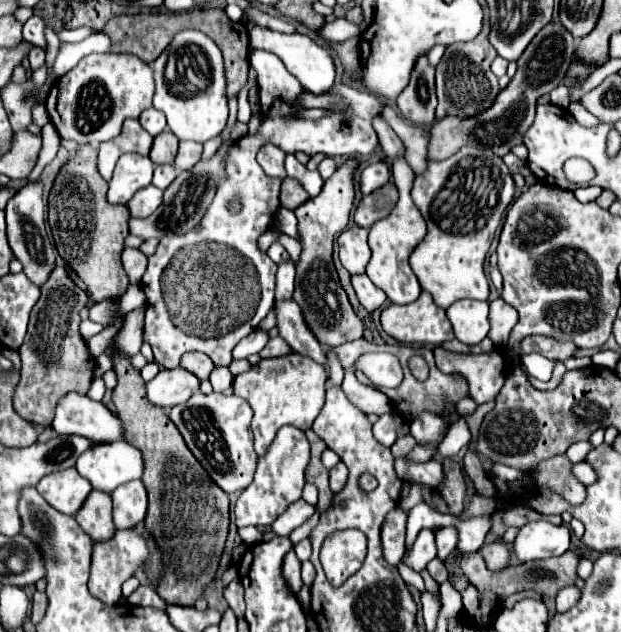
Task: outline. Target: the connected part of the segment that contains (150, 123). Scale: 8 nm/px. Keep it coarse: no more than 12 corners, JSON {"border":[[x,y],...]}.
{"border":[[156,108],[144,110],[138,120],[152,136],[166,130],[166,116]]}

